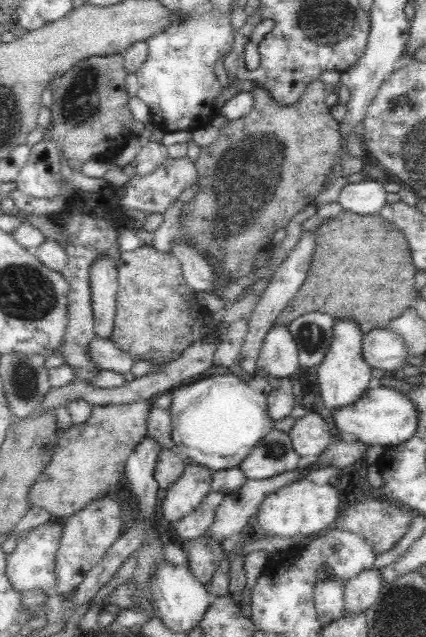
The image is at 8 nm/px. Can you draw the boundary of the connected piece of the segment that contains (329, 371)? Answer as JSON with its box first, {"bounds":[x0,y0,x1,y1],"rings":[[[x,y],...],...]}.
{"bounds":[317,317,373,410],"rings":[[[349,317],[334,319],[328,349],[317,366],[321,397],[329,410],[356,401],[364,390],[373,385],[370,364],[363,357],[363,331]]]}

